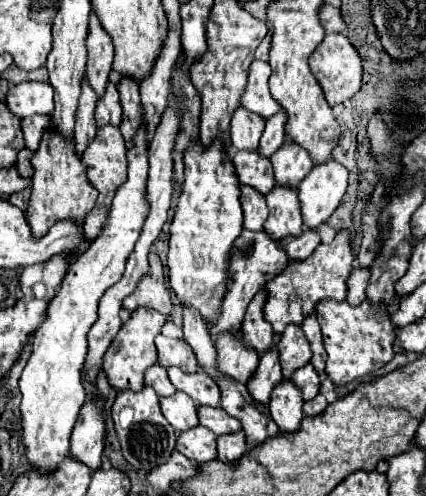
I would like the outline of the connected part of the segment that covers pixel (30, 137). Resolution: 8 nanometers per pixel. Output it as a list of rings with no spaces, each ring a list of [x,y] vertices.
[[[32,115],[32,117],[22,119],[22,133],[24,133],[26,149],[36,151],[44,131],[50,131],[50,117],[48,115]]]

